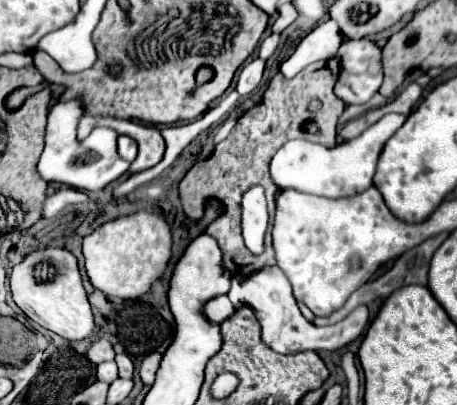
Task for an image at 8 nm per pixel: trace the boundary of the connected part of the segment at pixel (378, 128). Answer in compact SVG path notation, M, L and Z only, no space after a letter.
M386 114L366 132L362 132L358 138L338 144L334 148L326 148L326 146L306 142L306 140L290 140L274 154L272 164L270 164L270 174L278 190L296 188L306 194L318 194L318 196L328 196L328 198L340 198L340 196L362 192L374 184L372 178L376 174L376 162L386 140L392 138L394 132L404 122L406 122L406 116Z

